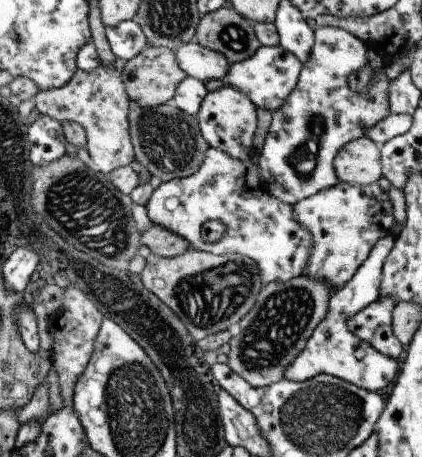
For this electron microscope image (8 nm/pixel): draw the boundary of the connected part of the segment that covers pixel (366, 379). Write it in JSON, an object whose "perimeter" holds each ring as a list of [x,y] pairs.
{"perimeter":[[[392,234],[378,240],[354,277],[343,288],[331,295],[326,315],[320,320],[304,349],[286,368],[284,378],[293,382],[303,382],[318,374],[328,374],[371,392],[382,391],[394,381],[394,377],[401,369],[401,360],[379,352],[347,328],[347,319],[350,316],[356,315],[368,304],[381,297],[382,268],[394,240],[395,237]]]}

